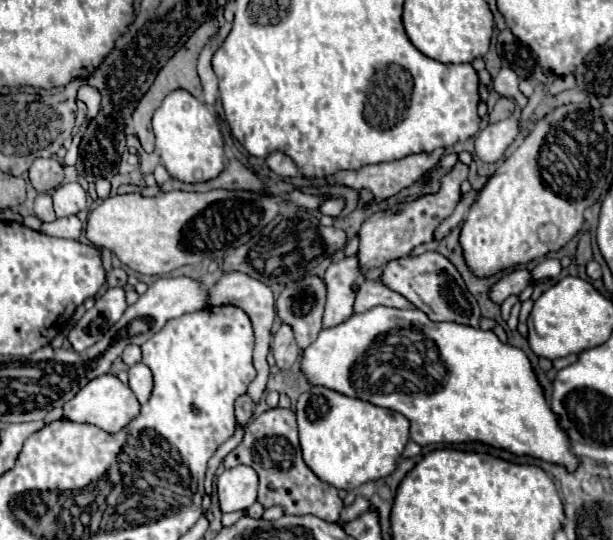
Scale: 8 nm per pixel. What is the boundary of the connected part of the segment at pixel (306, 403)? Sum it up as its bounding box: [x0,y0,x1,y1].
[296,387,408,491]

